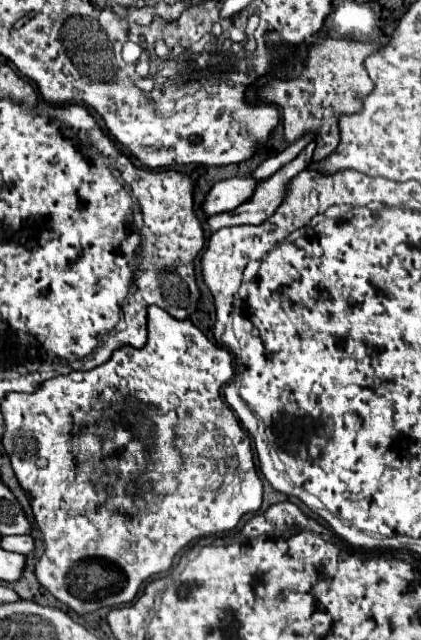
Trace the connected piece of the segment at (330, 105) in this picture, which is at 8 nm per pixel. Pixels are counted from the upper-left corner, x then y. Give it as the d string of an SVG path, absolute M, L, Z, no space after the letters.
M324 39L314 45L308 53L306 69L296 79L272 81L270 85L258 91L268 103L280 107L284 139L294 143L304 133L316 133L316 151L314 161L326 157L338 147L338 117L342 113L350 115L358 111L360 97L372 91L372 81L362 65L368 53L378 51L380 47L374 43L360 43L352 39Z

